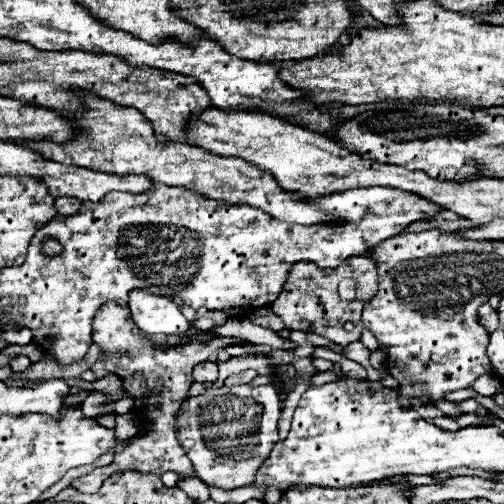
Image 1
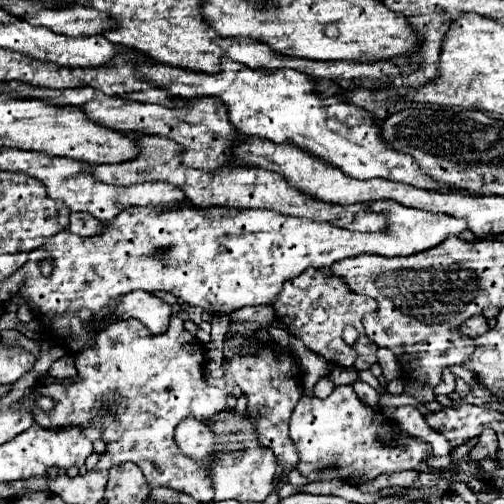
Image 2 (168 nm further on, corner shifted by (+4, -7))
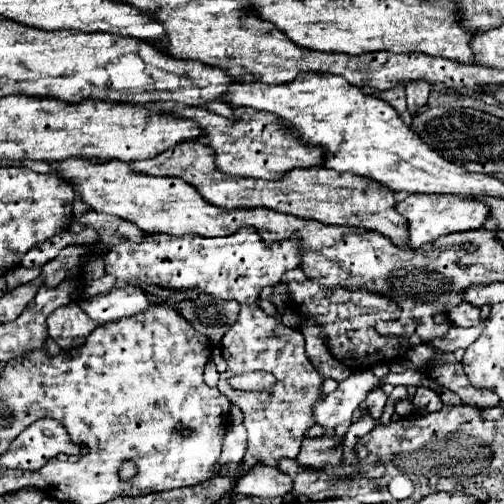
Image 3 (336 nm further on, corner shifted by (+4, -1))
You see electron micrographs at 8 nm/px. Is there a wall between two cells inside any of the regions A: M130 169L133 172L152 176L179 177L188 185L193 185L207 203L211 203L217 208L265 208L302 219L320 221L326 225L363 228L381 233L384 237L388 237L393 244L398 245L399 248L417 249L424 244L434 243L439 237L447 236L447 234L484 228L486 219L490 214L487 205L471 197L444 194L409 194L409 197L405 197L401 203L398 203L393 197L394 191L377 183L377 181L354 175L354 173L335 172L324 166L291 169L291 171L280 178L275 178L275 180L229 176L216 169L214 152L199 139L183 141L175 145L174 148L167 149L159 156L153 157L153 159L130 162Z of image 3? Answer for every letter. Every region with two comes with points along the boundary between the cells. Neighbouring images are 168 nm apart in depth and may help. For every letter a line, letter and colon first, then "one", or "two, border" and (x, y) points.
A: two, border (397, 202), (395, 209), (407, 224), (406, 245), (408, 247)

